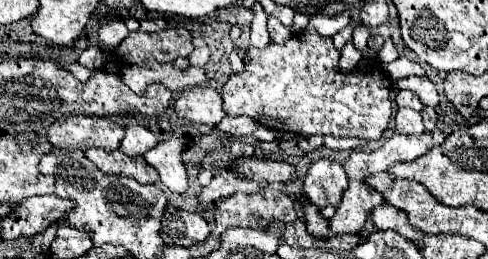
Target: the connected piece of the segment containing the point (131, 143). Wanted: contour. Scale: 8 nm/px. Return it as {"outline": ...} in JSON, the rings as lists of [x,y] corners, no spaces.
{"outline":[[[132,124],[126,126],[126,136],[122,140],[120,150],[128,156],[142,156],[146,150],[154,148],[158,144],[158,138],[144,126],[140,124]]]}

